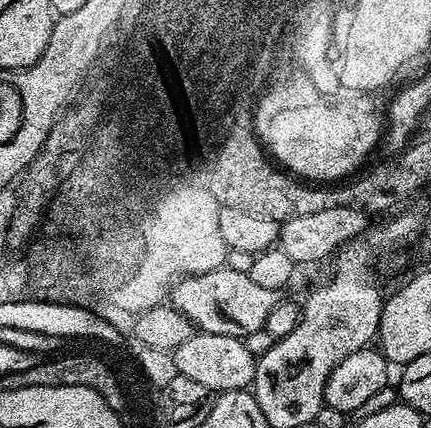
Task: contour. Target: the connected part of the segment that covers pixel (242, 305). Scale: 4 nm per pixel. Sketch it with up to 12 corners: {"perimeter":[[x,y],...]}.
{"perimeter":[[230,267],[182,280],[171,304],[202,333],[265,328],[278,291]]}

